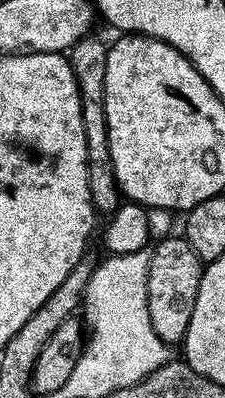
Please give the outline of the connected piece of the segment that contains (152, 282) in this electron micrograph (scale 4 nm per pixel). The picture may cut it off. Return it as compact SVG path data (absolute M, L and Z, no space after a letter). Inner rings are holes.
M178 233L159 238L150 251L148 265L148 317L156 337L167 345L181 344L188 331L188 321L192 319L192 305L196 303L196 293L200 289L202 258L188 245L188 241Z

